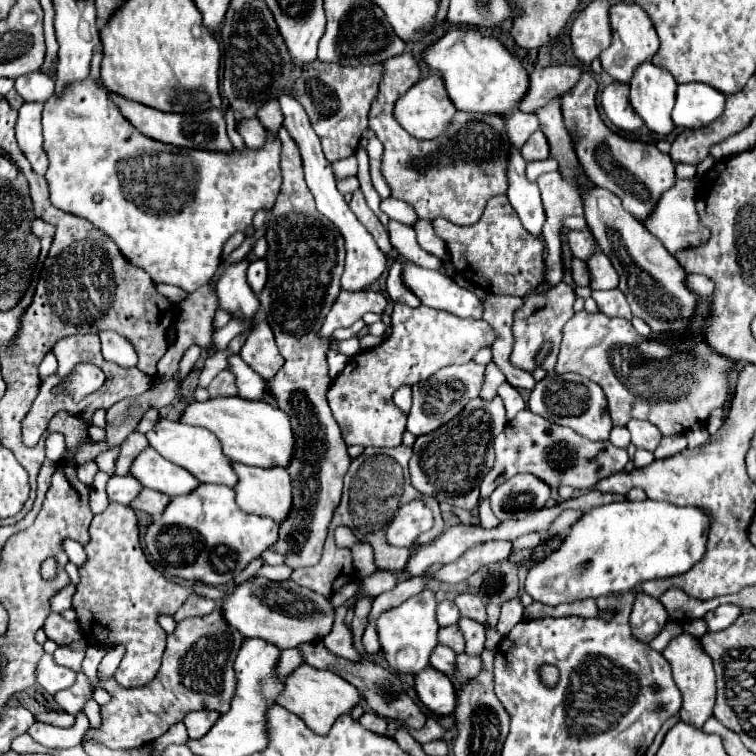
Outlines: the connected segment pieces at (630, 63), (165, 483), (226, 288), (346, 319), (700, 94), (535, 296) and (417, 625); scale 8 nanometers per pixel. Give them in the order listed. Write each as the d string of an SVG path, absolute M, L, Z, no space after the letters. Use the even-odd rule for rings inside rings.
M624 1L610 7L610 25L612 25L612 45L608 49L604 49L604 53L600 55L602 69L614 81L630 83L636 67L650 61L656 55L656 51L660 49L656 29L640 5L632 5L632 3L624 3Z
M148 447L136 457L132 465L132 475L138 477L138 481L142 481L144 487L160 491L168 497L188 495L200 485L200 481L192 477L190 471L164 459L152 447Z
M248 257L226 265L216 287L216 293L220 297L220 307L232 311L234 317L240 319L252 319L260 307L258 297L254 295L252 287L246 281L248 265L250 265Z
M340 291L338 299L334 301L328 317L324 319L324 327L320 331L322 337L332 337L334 329L340 327L350 327L352 323L356 323L358 319L362 319L364 313L372 311L372 313L382 313L386 307L386 299L382 293L378 291Z
M698 83L678 85L672 119L678 127L700 129L722 115L724 103L726 95L718 93L710 85L698 85Z
M558 283L546 293L538 293L536 289L532 289L530 293L524 295L524 305L514 313L514 351L512 351L514 365L526 371L534 371L538 367L542 367L546 373L554 371L562 341L562 327L574 315L572 309L574 299L576 299L574 289L566 283ZM538 305L544 305L544 315L536 321L532 315L540 311Z
M422 591L408 601L404 601L400 607L390 609L378 617L378 633L380 633L380 645L384 651L386 661L392 669L402 673L420 673L430 665L430 655L434 647L438 645L438 621L436 621L436 597L432 591Z

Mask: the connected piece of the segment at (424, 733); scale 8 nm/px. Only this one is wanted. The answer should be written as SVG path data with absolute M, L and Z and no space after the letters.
M428 719L426 721L426 725L422 727L422 729L410 729L410 727L406 727L406 731L418 741L418 743L430 743L430 741L436 741L436 739L440 739L446 731L438 725L438 721L436 719Z

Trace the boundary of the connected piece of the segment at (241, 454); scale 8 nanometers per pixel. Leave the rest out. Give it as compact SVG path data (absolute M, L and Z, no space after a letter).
M236 395L210 399L206 403L192 403L184 411L182 423L206 427L222 441L222 449L228 459L252 467L288 467L296 451L290 415L266 401L250 401Z

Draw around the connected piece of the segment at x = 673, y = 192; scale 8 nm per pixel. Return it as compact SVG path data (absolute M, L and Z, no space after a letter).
M678 179L676 185L662 195L662 201L658 201L658 209L654 209L652 217L648 217L644 225L650 233L654 233L662 241L662 245L670 253L704 245L710 239L710 229L700 225L696 213L696 179Z

